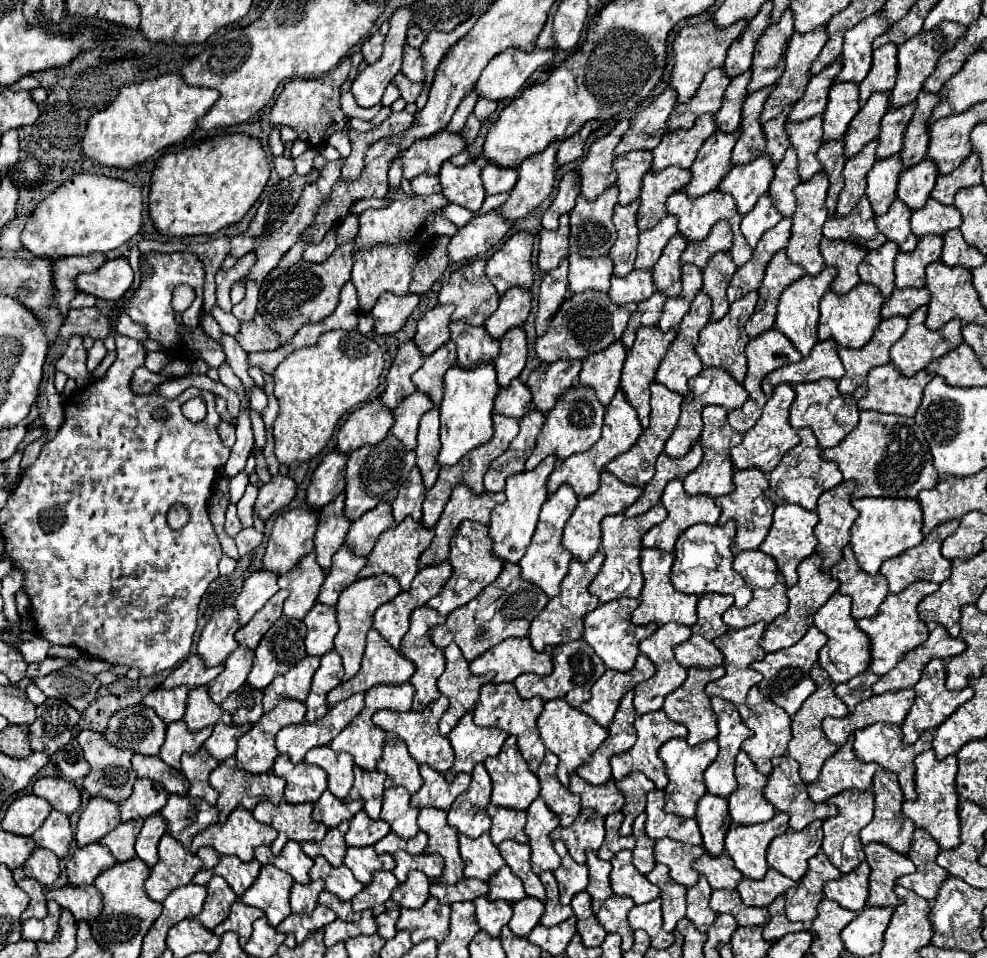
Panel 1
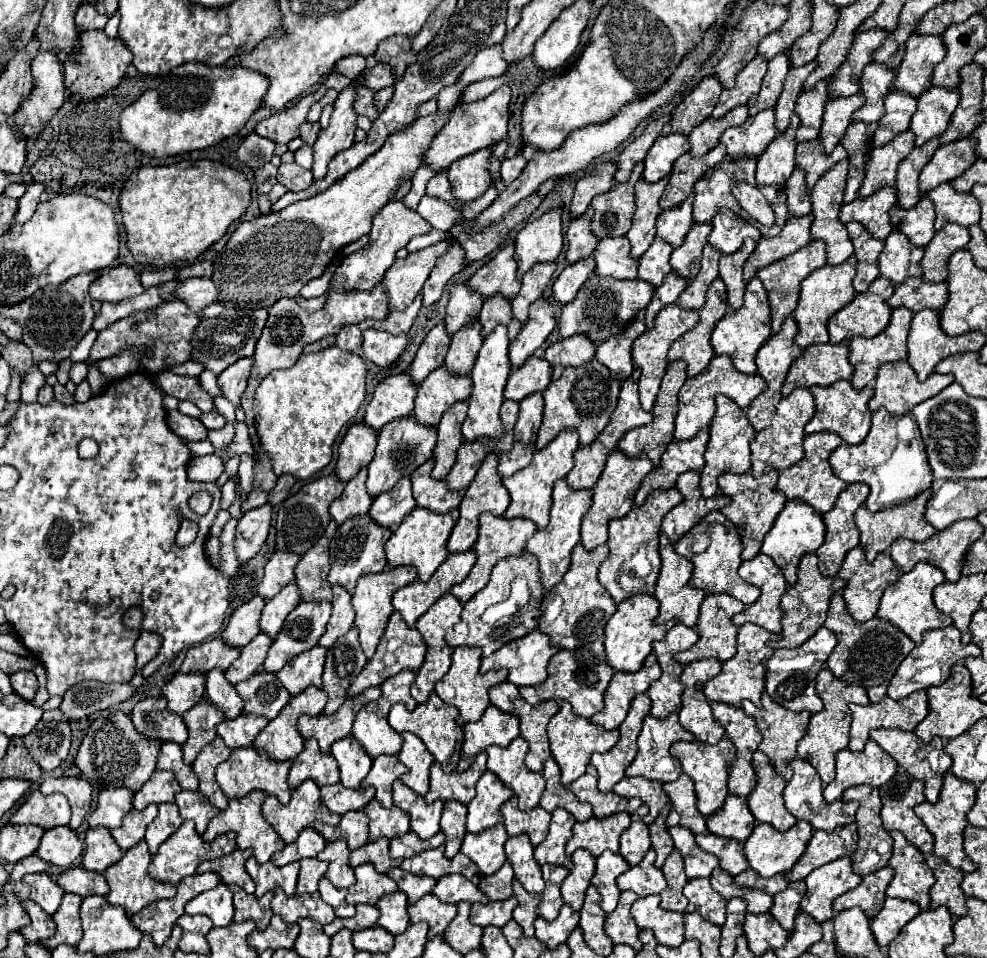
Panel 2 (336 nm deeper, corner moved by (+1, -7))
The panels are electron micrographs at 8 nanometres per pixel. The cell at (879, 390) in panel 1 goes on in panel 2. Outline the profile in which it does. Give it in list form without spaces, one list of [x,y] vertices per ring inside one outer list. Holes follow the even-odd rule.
[[[900,360],[900,362],[892,362],[892,364],[884,364],[880,366],[878,370],[878,376],[876,376],[876,388],[874,388],[874,396],[870,400],[870,410],[876,412],[878,408],[886,408],[890,414],[894,416],[902,416],[902,414],[908,414],[916,404],[936,396],[940,390],[944,390],[946,386],[950,386],[954,382],[952,374],[930,374],[928,380],[920,382],[916,378],[916,372],[912,370],[912,366],[906,364],[906,360]]]

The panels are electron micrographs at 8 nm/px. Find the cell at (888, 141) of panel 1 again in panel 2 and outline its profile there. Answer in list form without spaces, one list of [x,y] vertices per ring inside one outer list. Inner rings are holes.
[[[936,86],[918,98],[918,110],[910,122],[910,130],[916,134],[916,146],[922,146],[948,128],[958,102],[958,90],[944,90]]]

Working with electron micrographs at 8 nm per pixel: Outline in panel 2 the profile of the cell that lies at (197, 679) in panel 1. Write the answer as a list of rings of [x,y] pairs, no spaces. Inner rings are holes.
[[[214,636],[206,642],[202,642],[200,646],[192,646],[188,650],[180,672],[184,672],[184,674],[190,674],[190,672],[206,674],[212,668],[226,670],[238,656],[240,656],[238,648],[232,648],[220,636]]]

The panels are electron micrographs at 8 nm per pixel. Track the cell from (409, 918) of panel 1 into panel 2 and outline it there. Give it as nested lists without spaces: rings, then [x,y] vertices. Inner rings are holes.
[[[426,894],[416,904],[408,906],[408,914],[412,922],[428,922],[428,938],[432,938],[436,934],[444,934],[444,930],[456,916],[456,906],[440,902],[434,894]]]

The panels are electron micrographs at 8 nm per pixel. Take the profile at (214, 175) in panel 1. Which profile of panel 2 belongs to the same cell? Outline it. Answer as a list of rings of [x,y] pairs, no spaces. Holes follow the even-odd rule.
[[[198,160],[174,166],[142,166],[130,174],[120,194],[120,212],[126,228],[126,246],[140,264],[166,266],[178,260],[196,260],[208,246],[218,242],[250,204],[250,184],[242,172],[220,162]]]

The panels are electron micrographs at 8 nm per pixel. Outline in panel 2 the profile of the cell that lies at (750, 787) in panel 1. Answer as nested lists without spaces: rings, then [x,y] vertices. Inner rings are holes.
[[[760,750],[754,752],[752,764],[758,774],[758,786],[748,796],[748,806],[758,822],[772,824],[776,830],[786,832],[792,824],[796,824],[796,818],[786,810],[784,798],[782,798],[786,780],[782,780],[774,772],[768,756]]]

